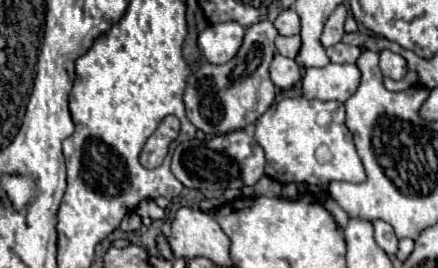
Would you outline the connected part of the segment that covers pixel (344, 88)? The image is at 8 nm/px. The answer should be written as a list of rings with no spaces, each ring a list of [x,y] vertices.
[[[328,64],[324,68],[308,68],[302,78],[302,96],[308,100],[338,100],[346,102],[360,84],[360,70],[356,64],[340,66]]]

